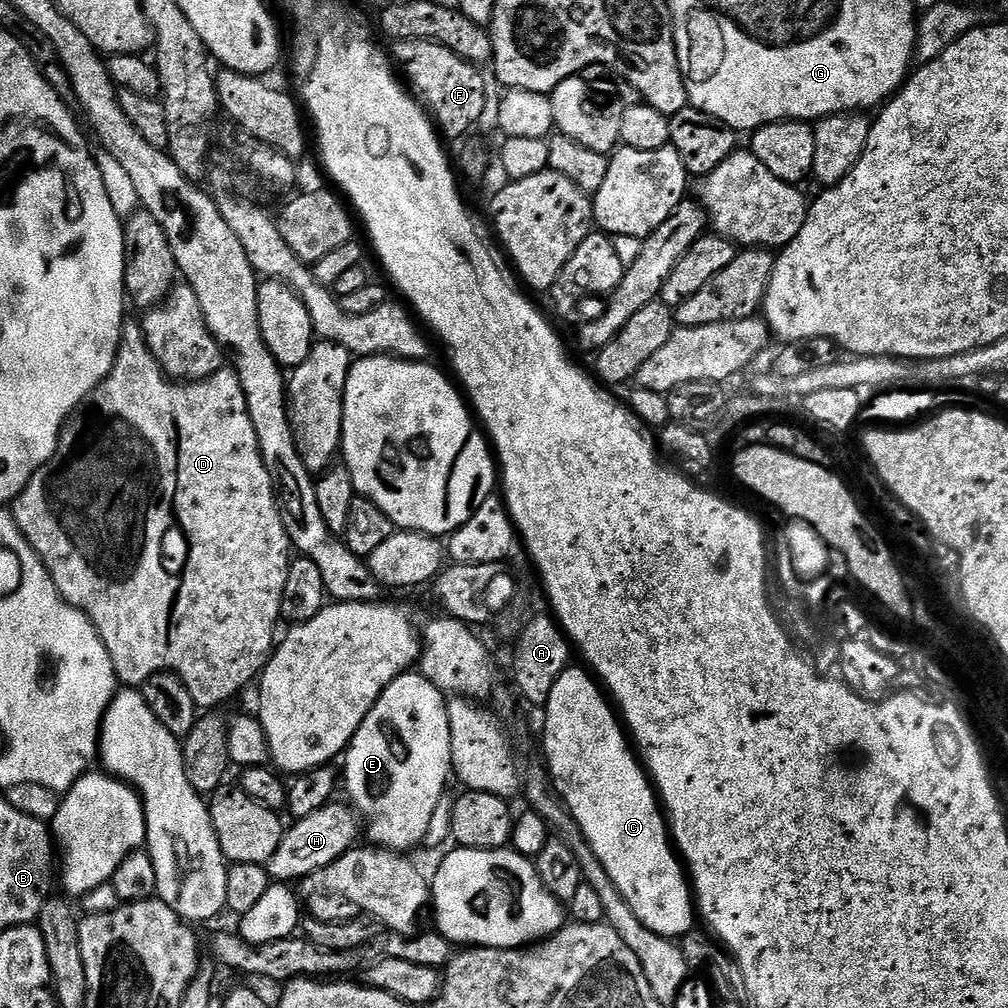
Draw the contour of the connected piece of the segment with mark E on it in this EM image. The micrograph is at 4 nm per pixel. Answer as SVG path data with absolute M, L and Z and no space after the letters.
M409 670L404 675L399 676L394 682L390 682L390 686L386 686L386 690L378 698L376 705L370 710L370 714L366 714L366 718L362 722L362 726L358 726L358 730L354 734L354 738L346 751L343 753L344 760L344 776L342 772L342 788L348 791L347 799L350 801L351 807L368 823L368 836L373 845L381 848L389 849L393 852L401 854L407 853L407 848L423 845L426 838L426 830L430 826L430 818L434 818L434 810L438 810L440 801L445 799L446 792L444 787L448 784L448 776L453 775L452 770L452 751L450 750L450 718L448 717L448 700L445 693L439 692L438 689L429 682L425 676L421 676L419 671Z

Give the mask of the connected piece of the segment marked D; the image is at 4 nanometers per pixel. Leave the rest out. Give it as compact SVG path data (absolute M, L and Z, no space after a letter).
M125 327L120 338L120 353L116 356L114 366L110 370L110 374L97 386L88 396L80 407L72 411L72 415L64 421L64 426L60 430L60 441L56 444L54 454L38 469L30 478L30 482L19 492L10 505L10 511L18 530L22 532L24 537L28 539L30 546L40 556L40 560L48 567L50 578L54 582L56 589L60 591L60 597L63 598L65 604L76 608L80 612L87 615L88 621L96 627L96 632L102 638L102 642L106 646L106 650L110 654L110 662L114 662L114 670L116 671L116 679L124 686L142 686L151 676L159 672L173 672L179 676L181 682L186 686L186 690L190 690L190 694L194 698L197 709L200 710L216 710L219 704L227 702L231 696L236 696L248 683L255 681L263 672L264 667L268 664L268 657L274 651L274 645L277 643L276 623L281 623L280 607L282 606L282 590L286 590L286 574L290 563L290 541L288 539L288 531L284 525L284 518L280 511L280 505L276 498L276 489L272 486L272 476L266 470L264 459L260 453L258 446L258 434L254 428L254 422L250 420L248 407L246 406L246 394L242 390L242 382L237 378L235 371L231 367L221 367L219 372L215 372L212 376L207 376L204 380L194 380L191 382L173 382L169 377L161 372L156 360L150 354L150 350L144 341L144 333L139 327Z

